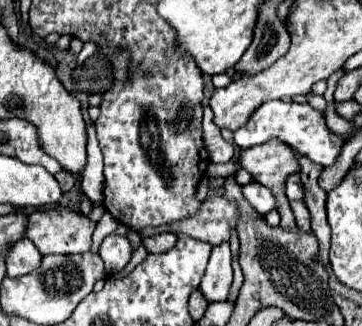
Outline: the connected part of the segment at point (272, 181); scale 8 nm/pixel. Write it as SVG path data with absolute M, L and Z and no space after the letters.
M273 140L269 144L241 150L239 162L253 176L255 182L271 188L271 192L277 198L281 226L293 228L295 218L289 208L289 200L285 196L285 178L293 172L299 172L299 162L297 162L295 154L291 152L291 148L285 142Z

